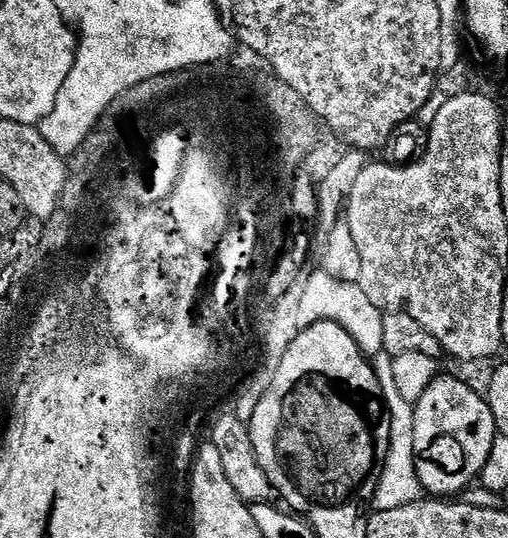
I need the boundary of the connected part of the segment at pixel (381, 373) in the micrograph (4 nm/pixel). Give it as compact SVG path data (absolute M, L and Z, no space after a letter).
M381 351L371 359L374 373L378 383L382 387L382 395L388 405L391 415L390 449L383 467L381 479L377 491L374 493L372 508L376 512L391 511L394 508L408 506L422 498L423 488L417 479L415 471L415 452L413 451L413 419L415 418L414 406L406 403L405 399L398 394L397 386L393 384L393 357L385 351Z

